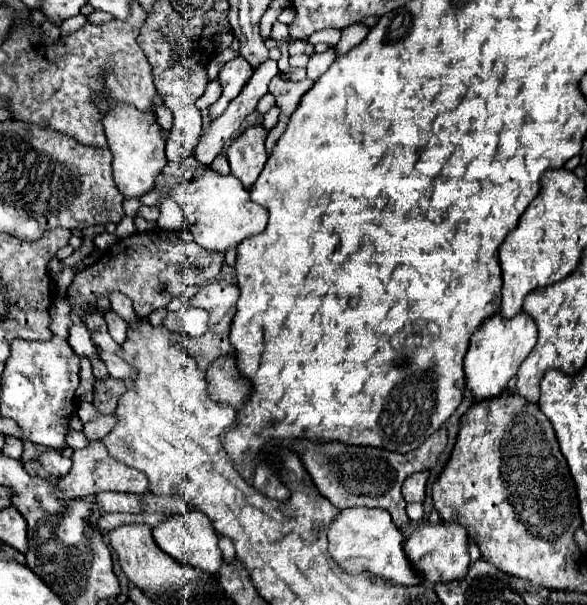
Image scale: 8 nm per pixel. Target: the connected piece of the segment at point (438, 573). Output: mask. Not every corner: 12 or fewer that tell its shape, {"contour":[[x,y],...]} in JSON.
{"contour":[[420,524],[404,552],[422,584],[466,576],[468,532]]}

